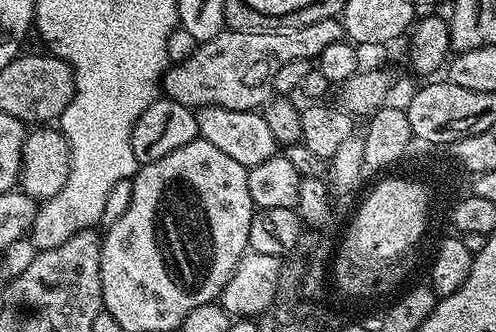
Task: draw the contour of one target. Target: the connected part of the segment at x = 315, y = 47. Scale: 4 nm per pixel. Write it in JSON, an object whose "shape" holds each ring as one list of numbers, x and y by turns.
{"shape":[[317,17,318,20,309,20,306,28,294,28,287,30,285,34,247,34,246,32,234,32,225,29,214,40,199,43,194,52,184,62,169,65,162,79,162,90,165,95,178,104,186,104,193,108,201,106,221,106,231,110,256,110,263,107,273,97,272,81,282,64,289,60,306,58,309,60,319,59,321,52,335,42,345,37,344,23,340,18]]}

